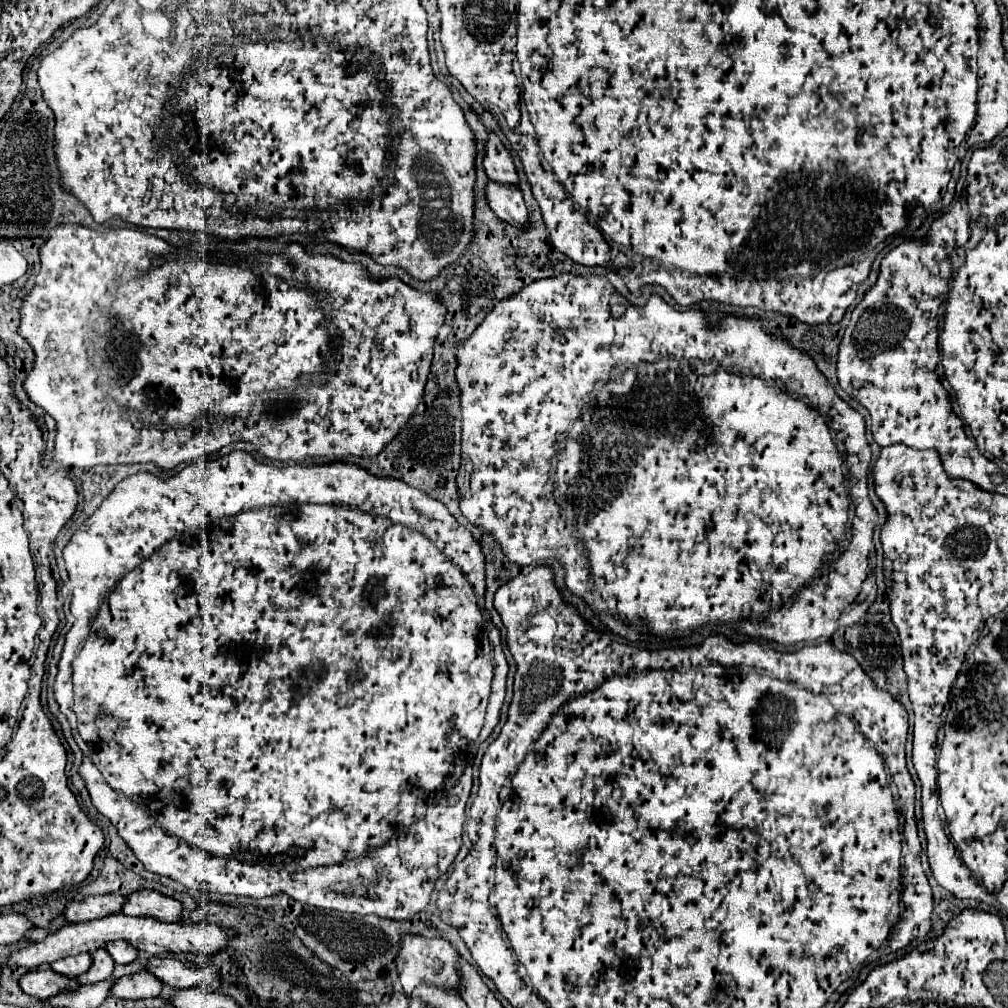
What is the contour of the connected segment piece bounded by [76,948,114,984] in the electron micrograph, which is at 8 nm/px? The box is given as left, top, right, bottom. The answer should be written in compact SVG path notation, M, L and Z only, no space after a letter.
M94 950L92 954L92 966L88 972L76 976L76 982L78 984L94 984L94 982L102 982L102 980L108 980L112 976L112 970L114 970L114 962L112 958L106 954L106 950Z

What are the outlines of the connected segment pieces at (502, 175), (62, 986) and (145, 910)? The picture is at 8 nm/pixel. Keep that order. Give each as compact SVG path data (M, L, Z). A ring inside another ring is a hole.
M488 132L486 140L486 154L484 154L484 170L496 182L514 182L518 184L516 168L512 162L510 152L504 148L500 138L494 132Z
M44 966L44 968L36 968L36 970L22 974L20 988L26 994L42 1000L42 998L54 996L54 994L64 992L64 990L76 990L78 984L72 978L62 976L62 974L54 974L54 970Z
M136 890L126 896L122 912L128 916L148 916L160 922L178 922L182 904L154 890Z

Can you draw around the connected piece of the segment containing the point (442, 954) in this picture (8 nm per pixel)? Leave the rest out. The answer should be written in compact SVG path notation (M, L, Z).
M412 932L402 934L400 950L398 950L398 958L396 958L396 966L398 966L400 982L404 986L406 996L410 996L412 990L422 980L434 982L434 984L444 986L444 988L458 988L460 978L458 978L458 972L456 972L456 958L458 958L456 950L444 938L424 938L424 936L412 934Z

